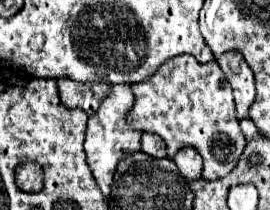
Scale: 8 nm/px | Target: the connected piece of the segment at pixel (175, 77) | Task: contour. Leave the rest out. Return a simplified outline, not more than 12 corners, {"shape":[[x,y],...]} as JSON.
{"shape":[[176,56],[136,96],[128,122],[184,144],[202,178],[230,174],[246,138],[216,62]]}

